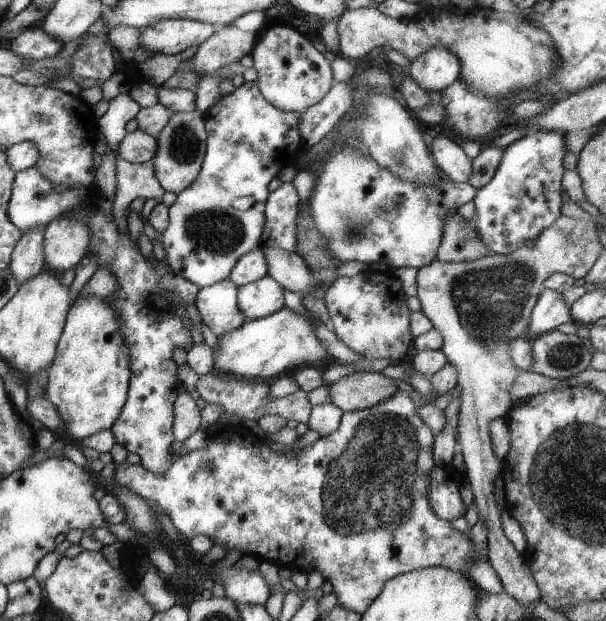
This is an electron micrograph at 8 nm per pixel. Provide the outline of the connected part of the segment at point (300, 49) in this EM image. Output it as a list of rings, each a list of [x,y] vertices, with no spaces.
[[[271,18],[257,36],[253,51],[250,53],[253,59],[252,69],[256,73],[256,83],[263,98],[277,110],[285,112],[303,113],[308,107],[323,99],[323,96],[332,87],[334,80],[330,64],[324,55],[319,53],[312,43],[291,29],[286,23]]]

